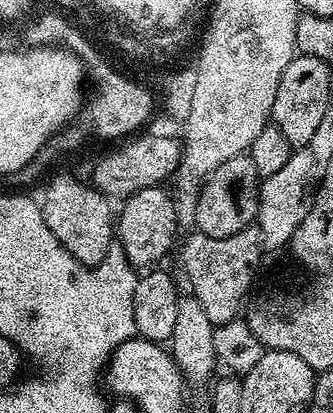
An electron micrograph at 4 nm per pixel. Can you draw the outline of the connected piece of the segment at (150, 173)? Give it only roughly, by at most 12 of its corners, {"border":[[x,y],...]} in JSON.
{"border":[[140,135],[94,164],[111,202],[165,185],[182,161],[170,136]]}

